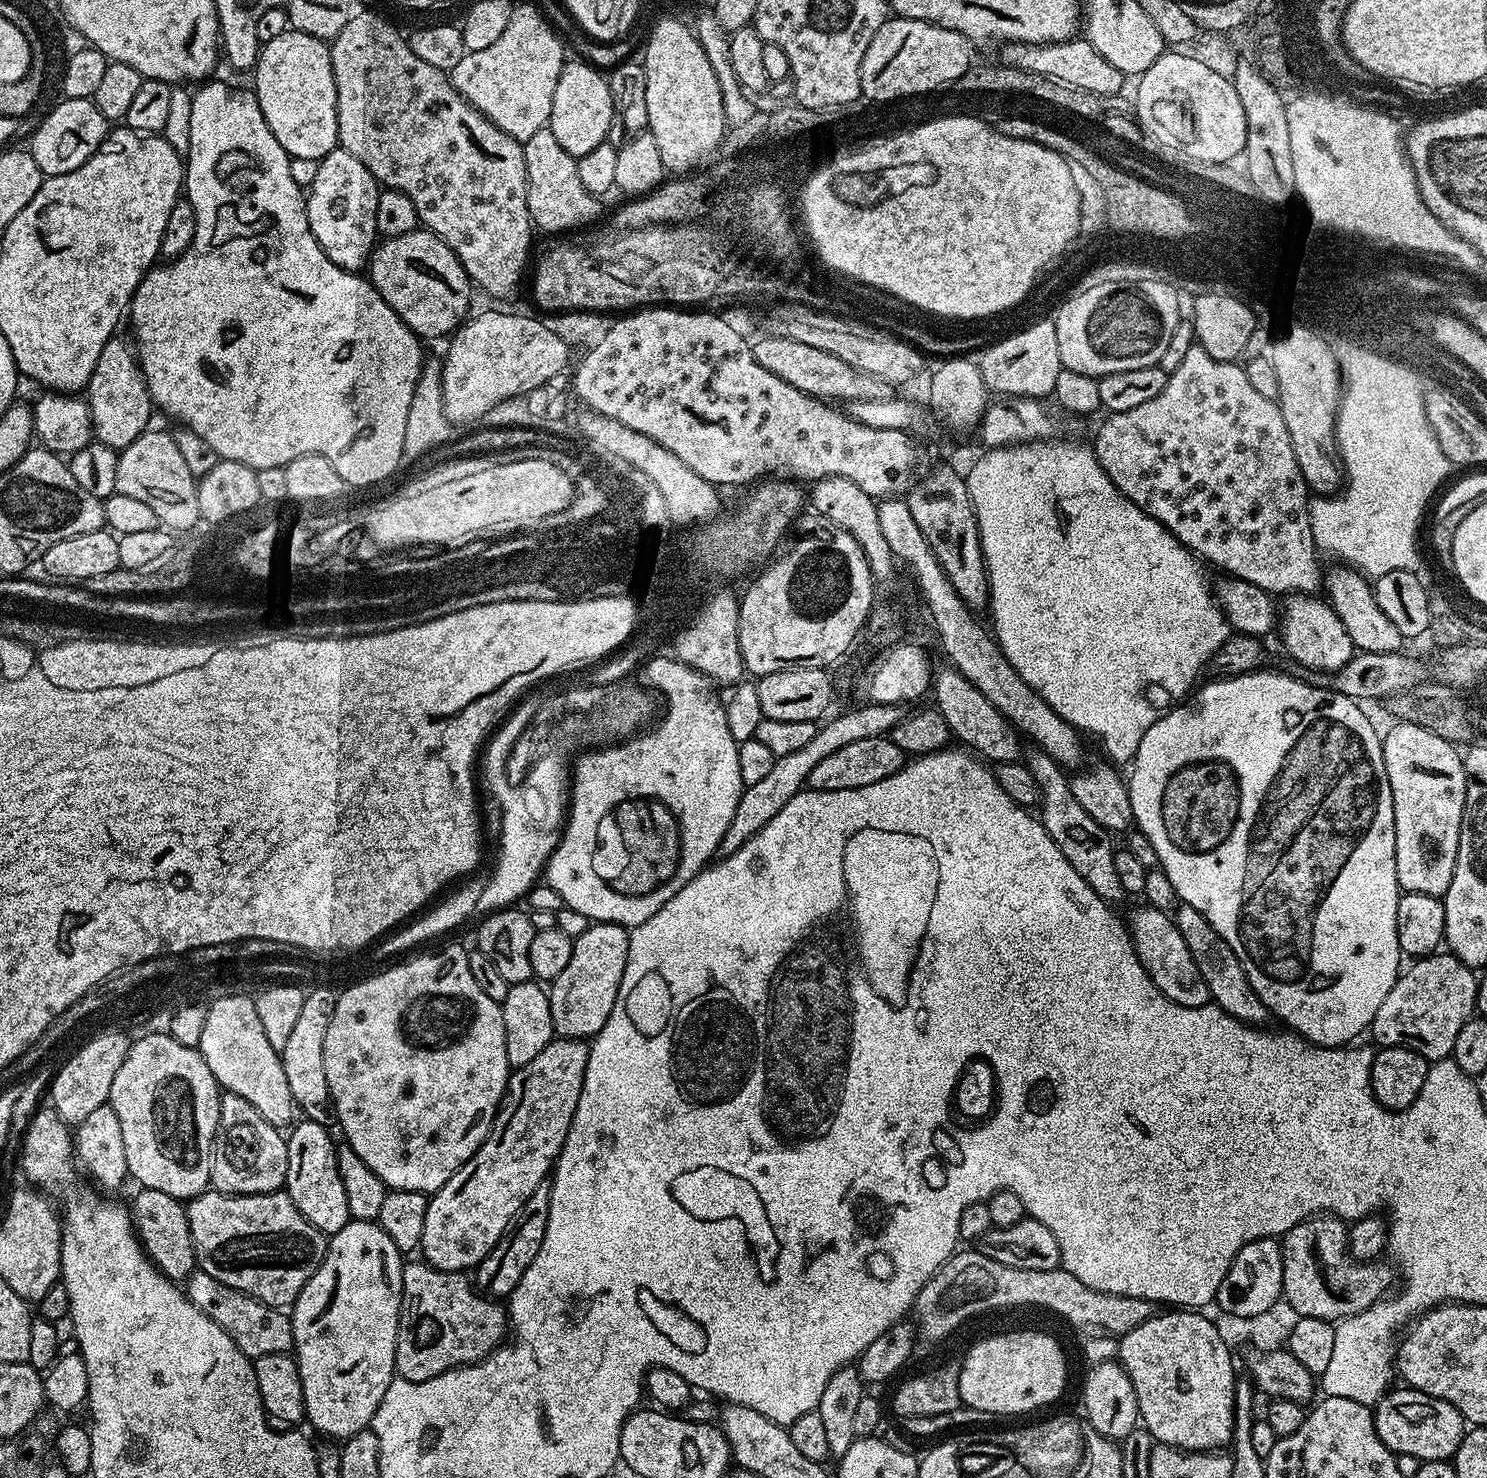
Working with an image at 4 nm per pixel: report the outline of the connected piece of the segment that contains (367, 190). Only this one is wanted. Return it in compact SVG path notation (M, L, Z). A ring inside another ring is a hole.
M339 146L319 162L318 174L314 174L314 182L306 190L310 230L334 266L342 266L347 272L363 273L378 243L376 219L381 185L354 154Z

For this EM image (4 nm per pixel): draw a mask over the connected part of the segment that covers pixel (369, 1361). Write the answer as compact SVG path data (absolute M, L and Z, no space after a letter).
M349 1219L342 1230L338 1230L330 1237L328 1249L324 1255L324 1261L314 1270L314 1274L302 1286L298 1298L290 1305L290 1315L292 1317L292 1346L298 1366L298 1374L302 1378L303 1402L305 1419L312 1424L320 1433L330 1437L330 1440L345 1440L371 1425L373 1415L377 1412L378 1406L390 1382L396 1376L396 1339L398 1338L398 1326L400 1325L400 1295L402 1294L402 1274L404 1264L402 1254L390 1242L390 1234L382 1230L379 1223L371 1220Z

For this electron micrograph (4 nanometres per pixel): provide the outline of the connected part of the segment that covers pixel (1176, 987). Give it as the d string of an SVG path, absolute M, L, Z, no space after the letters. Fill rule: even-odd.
M1142 904L1142 907L1128 917L1128 929L1143 968L1171 1001L1191 1008L1201 1008L1209 1003L1209 987L1206 986L1205 979L1194 962L1193 953L1186 946L1185 939L1171 915L1149 904Z

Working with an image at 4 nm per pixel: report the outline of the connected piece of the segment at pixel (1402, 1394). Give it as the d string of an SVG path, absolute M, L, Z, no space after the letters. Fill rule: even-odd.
M1398 1388L1385 1392L1374 1406L1372 1417L1378 1438L1382 1438L1384 1445L1400 1458L1413 1456L1416 1462L1451 1461L1464 1440L1466 1421L1462 1413L1454 1410L1450 1402L1422 1394L1417 1388Z

